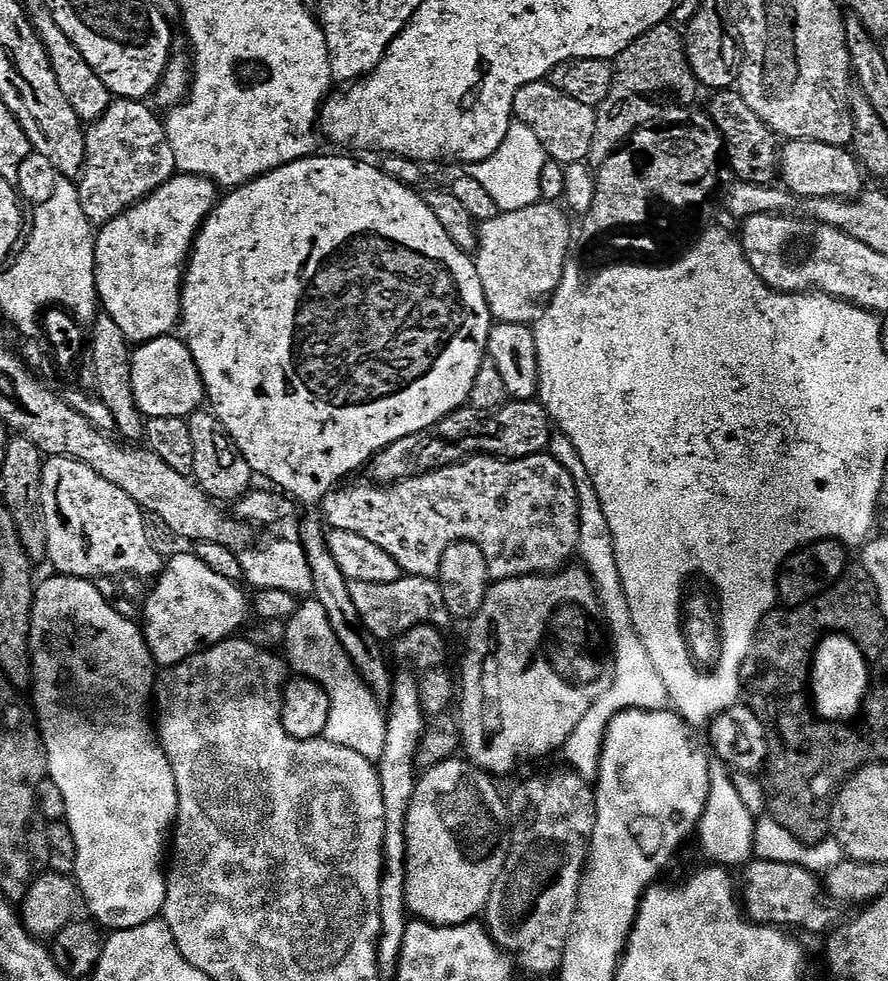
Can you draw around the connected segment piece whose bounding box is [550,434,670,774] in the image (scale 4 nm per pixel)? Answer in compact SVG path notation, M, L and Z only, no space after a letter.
M563 434L553 435L550 441L550 454L563 468L570 470L576 479L576 489L580 495L580 546L578 556L583 567L588 569L592 580L596 583L596 593L600 596L600 606L607 631L610 633L610 644L614 649L614 675L612 683L586 710L582 722L570 734L564 743L563 751L568 752L568 760L573 769L581 774L595 774L600 768L600 751L604 749L604 735L608 724L619 712L628 708L641 708L647 712L662 712L669 707L666 682L662 682L662 674L658 674L658 666L646 654L646 646L642 646L642 638L634 626L634 618L630 614L630 606L626 598L626 590L622 586L622 578L618 574L618 562L614 554L614 542L610 534L610 526L606 522L606 514L600 505L598 490L592 481L592 475L586 470L578 450L570 437Z

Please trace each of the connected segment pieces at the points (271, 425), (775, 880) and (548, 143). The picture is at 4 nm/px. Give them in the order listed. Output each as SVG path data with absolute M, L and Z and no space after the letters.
M320 155L305 156L303 160L295 160L286 166L265 172L264 175L257 176L249 184L242 184L231 189L227 193L228 197L225 200L223 197L217 203L215 210L208 215L208 219L201 226L200 233L196 235L196 242L192 246L192 255L184 274L184 310L182 313L182 336L198 366L200 377L204 380L207 399L210 404L212 400L211 407L214 409L216 417L226 426L228 435L235 440L240 452L250 462L253 473L260 475L261 472L262 475L269 476L273 480L271 483L277 489L287 493L289 497L295 498L297 501L300 499L306 504L316 505L319 505L324 497L343 481L340 480L343 476L358 471L363 464L365 467L372 457L386 446L407 436L419 436L422 432L435 429L440 421L465 407L472 398L474 378L478 378L478 370L484 365L488 356L488 339L494 327L492 311L486 300L486 290L482 288L482 278L478 278L475 259L458 246L454 246L454 242L450 242L450 234L446 234L446 230L442 230L442 222L438 222L438 218L434 218L434 210L430 210L430 206L426 206L423 195L419 191L411 192L406 185L399 184L394 177L387 176L384 172L379 172L372 164L351 160L348 156Z
M753 859L746 866L746 902L747 917L753 923L771 924L773 927L790 928L802 926L808 932L829 933L841 921L839 905L828 908L822 900L823 889L818 889L817 875L798 864L780 863Z
M535 80L519 88L515 94L513 117L521 124L530 126L536 135L536 143L544 148L561 166L578 164L588 160L590 146L594 142L596 109L586 106L562 94L551 82Z

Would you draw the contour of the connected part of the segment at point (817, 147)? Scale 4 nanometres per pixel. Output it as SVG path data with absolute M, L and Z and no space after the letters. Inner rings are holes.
M817 140L787 141L780 153L778 172L782 177L783 187L787 188L797 198L809 196L847 196L855 198L860 195L865 187L865 173L862 171L862 165L847 147L830 146L828 142L818 142Z

